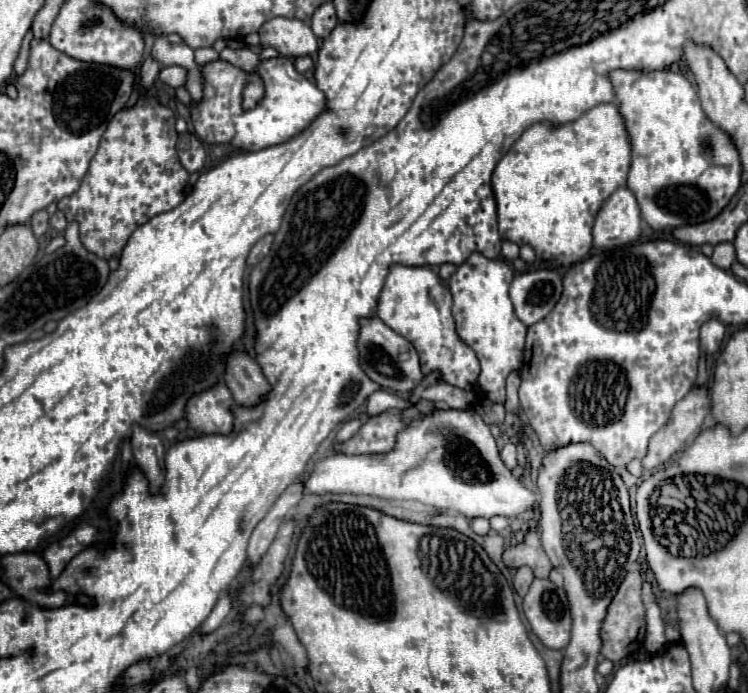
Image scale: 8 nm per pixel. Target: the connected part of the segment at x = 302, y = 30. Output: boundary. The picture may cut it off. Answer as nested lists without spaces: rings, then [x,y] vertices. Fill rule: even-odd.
[[[276,17],[266,21],[260,31],[260,47],[272,47],[282,57],[302,57],[302,55],[314,55],[318,51],[318,39],[312,33],[310,25],[298,19],[288,17]]]

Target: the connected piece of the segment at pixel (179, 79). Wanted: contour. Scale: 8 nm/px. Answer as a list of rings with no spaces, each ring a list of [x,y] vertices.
[[[170,65],[170,67],[162,67],[158,79],[170,87],[180,87],[186,81],[186,69],[178,67],[178,65]]]

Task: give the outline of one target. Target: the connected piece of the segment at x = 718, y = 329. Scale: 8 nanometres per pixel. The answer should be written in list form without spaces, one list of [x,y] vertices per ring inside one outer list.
[[[716,319],[706,321],[700,329],[700,349],[706,355],[716,353],[724,341],[724,335],[726,335],[726,327],[720,321],[716,321]]]

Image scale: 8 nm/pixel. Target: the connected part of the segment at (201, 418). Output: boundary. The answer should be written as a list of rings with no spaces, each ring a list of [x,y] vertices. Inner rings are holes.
[[[216,385],[206,393],[190,399],[186,419],[200,435],[230,435],[234,429],[234,399],[226,385]]]

